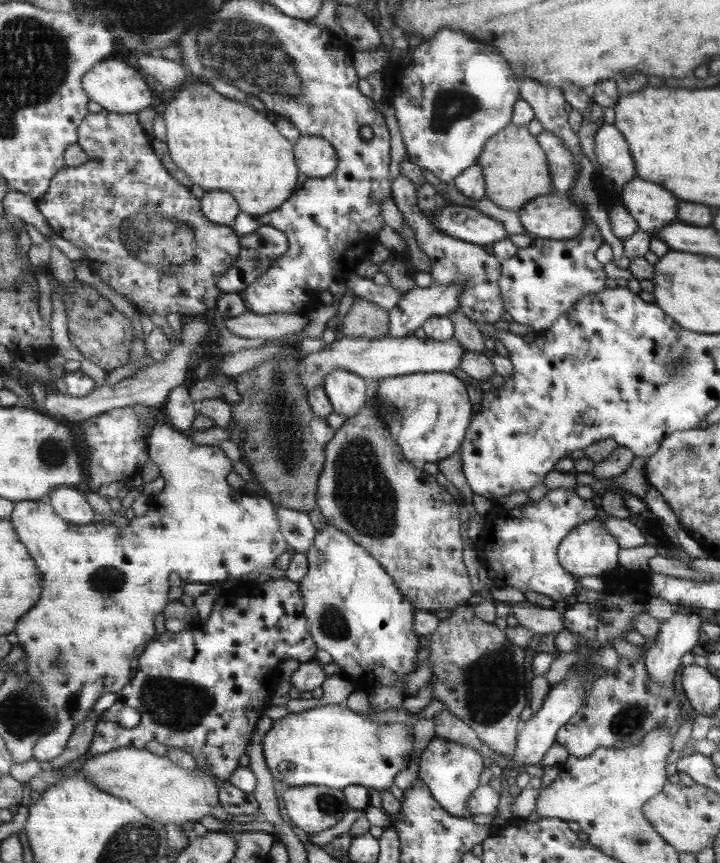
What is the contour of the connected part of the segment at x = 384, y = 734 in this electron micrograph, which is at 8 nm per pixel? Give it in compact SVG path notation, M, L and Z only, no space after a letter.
M327 704L318 706L318 708L310 708L310 710L304 710L304 712L298 712L298 714L288 714L284 719L276 720L273 722L272 729L264 736L262 746L264 758L268 769L272 773L272 776L281 782L285 782L287 785L292 786L322 786L342 791L344 788L354 785L365 787L366 789L374 789L379 793L390 789L394 784L395 776L398 775L401 770L408 767L410 754L414 750L414 734L412 724L381 724L373 718L364 718L360 716L360 713L353 712L350 708L347 708L346 704Z

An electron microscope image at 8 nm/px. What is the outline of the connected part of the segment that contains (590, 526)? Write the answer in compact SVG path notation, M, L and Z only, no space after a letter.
M594 518L582 523L581 526L574 527L574 530L561 540L557 556L560 558L562 568L579 580L583 576L603 577L610 571L614 571L619 566L620 549L618 541L610 535L610 531L606 529L604 523Z

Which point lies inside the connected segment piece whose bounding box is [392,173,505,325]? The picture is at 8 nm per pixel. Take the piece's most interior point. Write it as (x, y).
(478, 271)

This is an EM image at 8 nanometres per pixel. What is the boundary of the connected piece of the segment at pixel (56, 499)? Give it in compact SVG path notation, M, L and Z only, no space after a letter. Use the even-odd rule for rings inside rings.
M70 486L54 488L48 500L56 507L56 512L73 525L96 523L96 509L79 489Z

